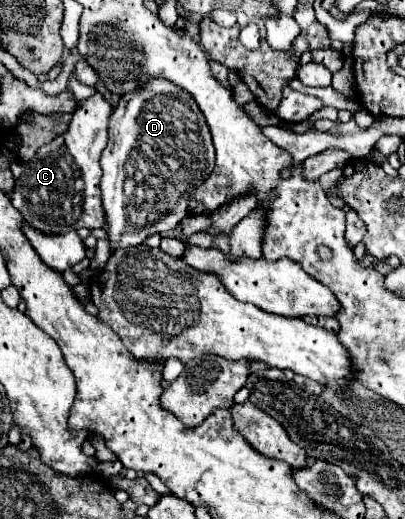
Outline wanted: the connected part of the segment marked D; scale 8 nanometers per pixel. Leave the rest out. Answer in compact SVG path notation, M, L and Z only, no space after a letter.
M153 78L147 84L143 84L141 88L123 94L119 104L115 106L113 114L111 114L109 142L107 142L107 146L103 150L103 156L101 156L101 170L103 170L103 176L101 176L101 204L103 204L103 210L105 210L105 218L107 218L107 240L111 244L111 252L115 252L119 248L141 246L151 234L163 234L167 230L177 228L179 220L187 216L187 206L189 206L189 198L193 198L193 190L197 190L197 186L201 186L201 182L205 182L205 178L213 172L213 168L215 168L215 148L213 148L213 142L211 142L209 126L205 122L203 112L197 106L197 102L193 100L193 96L187 90L179 88L177 84L173 84L165 78Z

